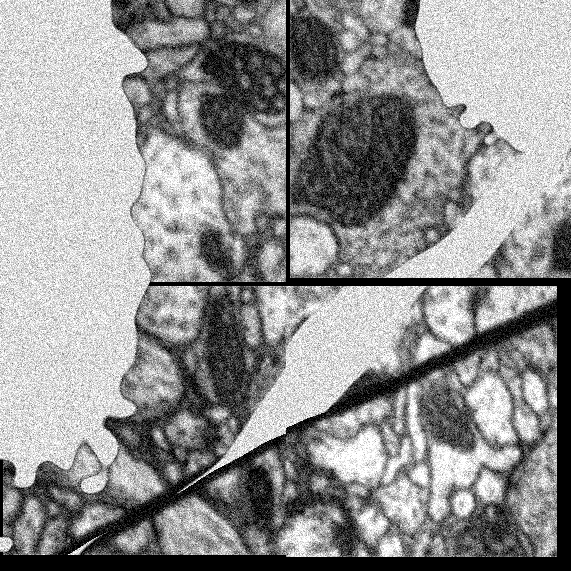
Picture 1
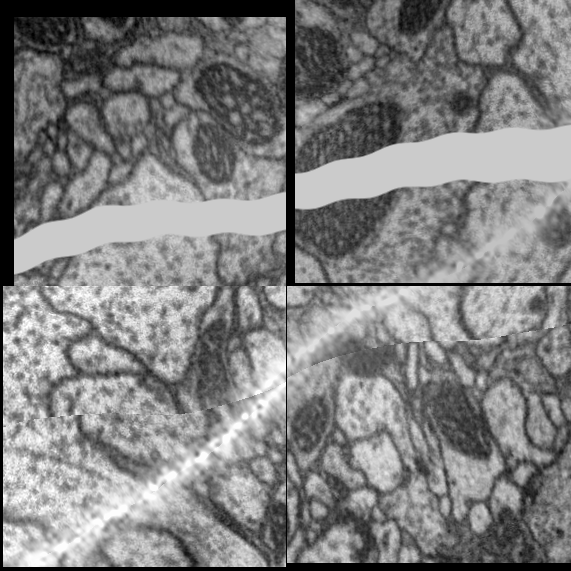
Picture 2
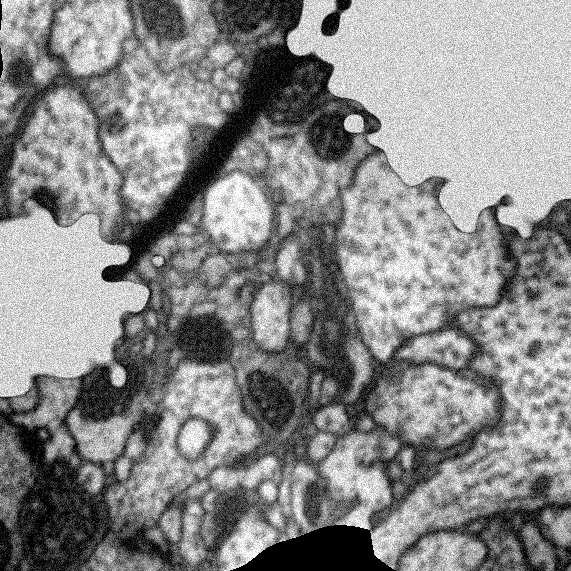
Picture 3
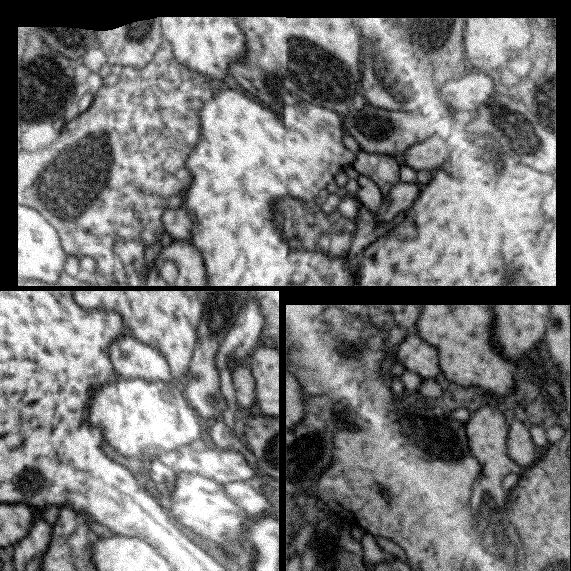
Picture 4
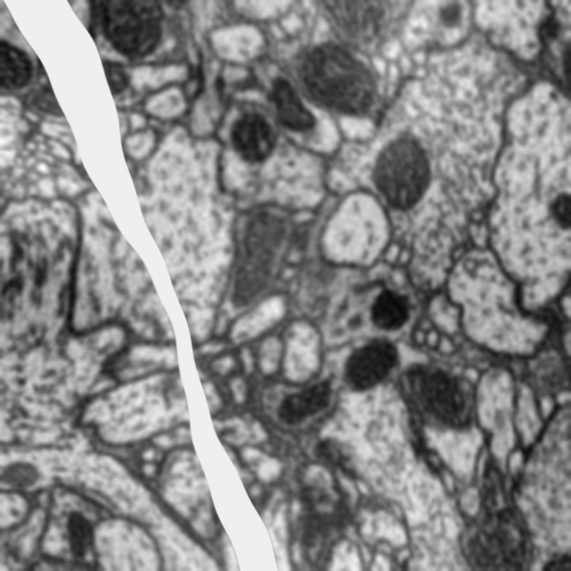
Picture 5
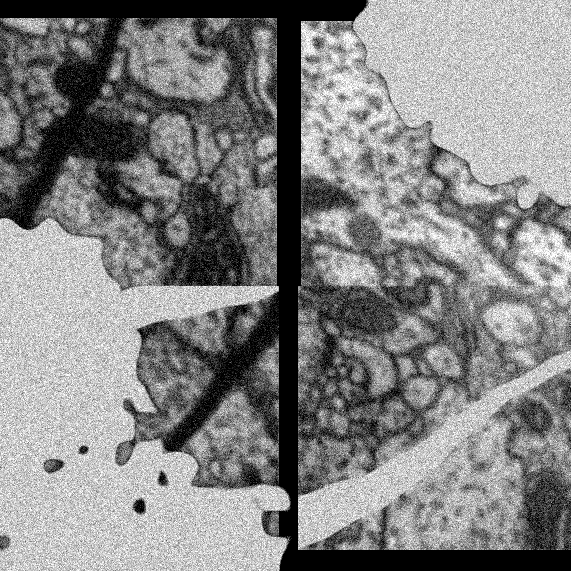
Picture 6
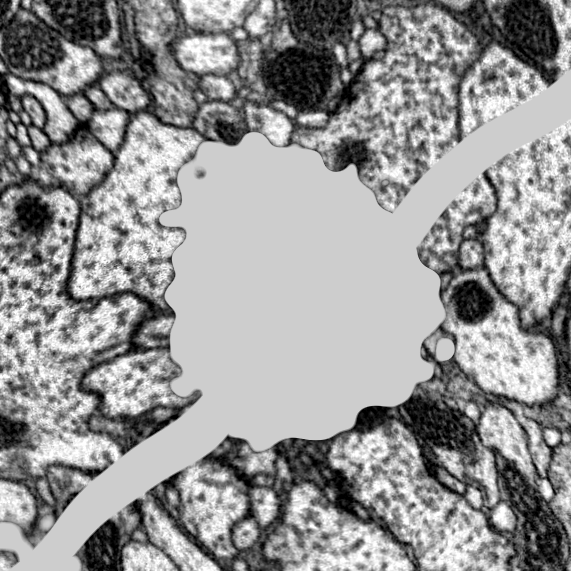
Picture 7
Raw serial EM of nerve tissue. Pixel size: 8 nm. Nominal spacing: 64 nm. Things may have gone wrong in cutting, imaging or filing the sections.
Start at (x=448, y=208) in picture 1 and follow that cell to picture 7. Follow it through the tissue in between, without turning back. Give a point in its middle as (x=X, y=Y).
(x=472, y=254)

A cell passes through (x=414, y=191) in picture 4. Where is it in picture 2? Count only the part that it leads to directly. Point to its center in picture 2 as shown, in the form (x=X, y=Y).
(x=82, y=192)

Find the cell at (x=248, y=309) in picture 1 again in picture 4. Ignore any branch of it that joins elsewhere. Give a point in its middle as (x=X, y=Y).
(x=242, y=379)

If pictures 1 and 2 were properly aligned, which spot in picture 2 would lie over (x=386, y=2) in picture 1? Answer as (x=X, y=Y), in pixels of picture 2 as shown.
(x=387, y=11)

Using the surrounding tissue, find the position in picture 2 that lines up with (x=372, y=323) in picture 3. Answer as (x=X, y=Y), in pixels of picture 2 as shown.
(x=181, y=344)

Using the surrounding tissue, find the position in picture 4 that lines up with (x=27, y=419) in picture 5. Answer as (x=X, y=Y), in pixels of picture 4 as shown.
(x=51, y=403)

